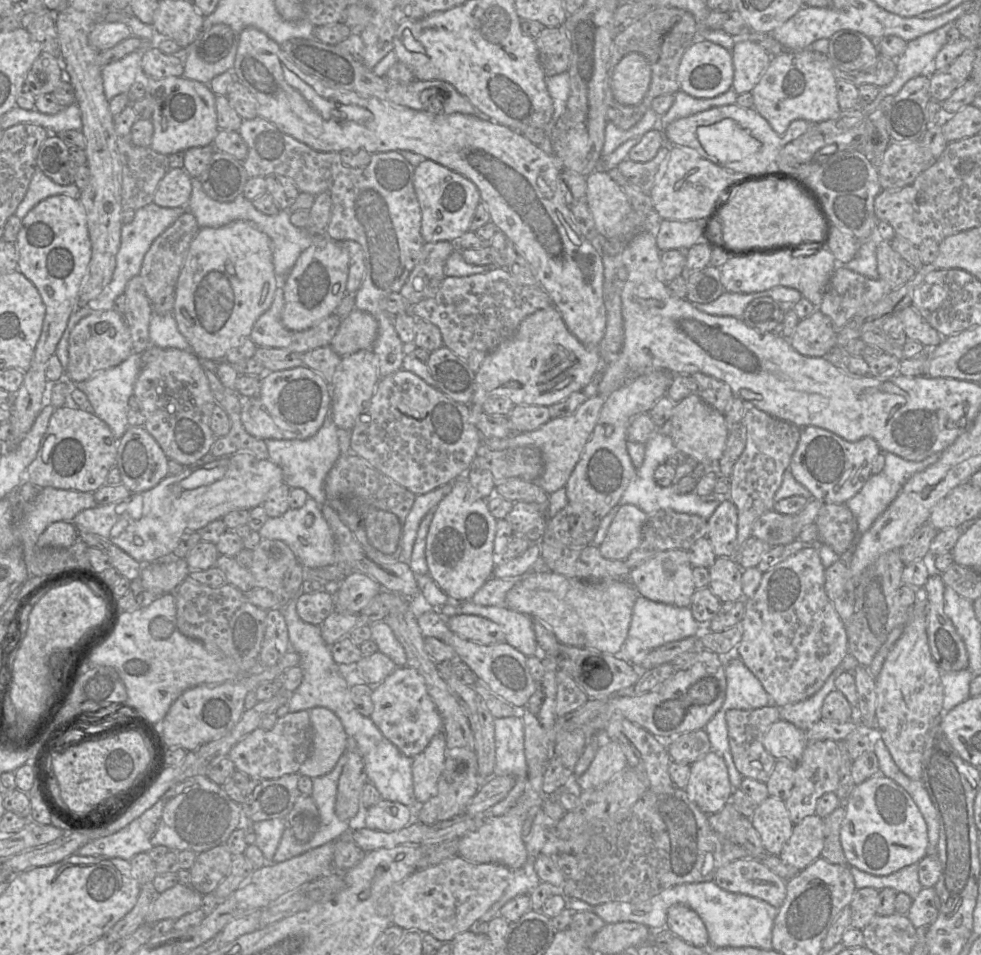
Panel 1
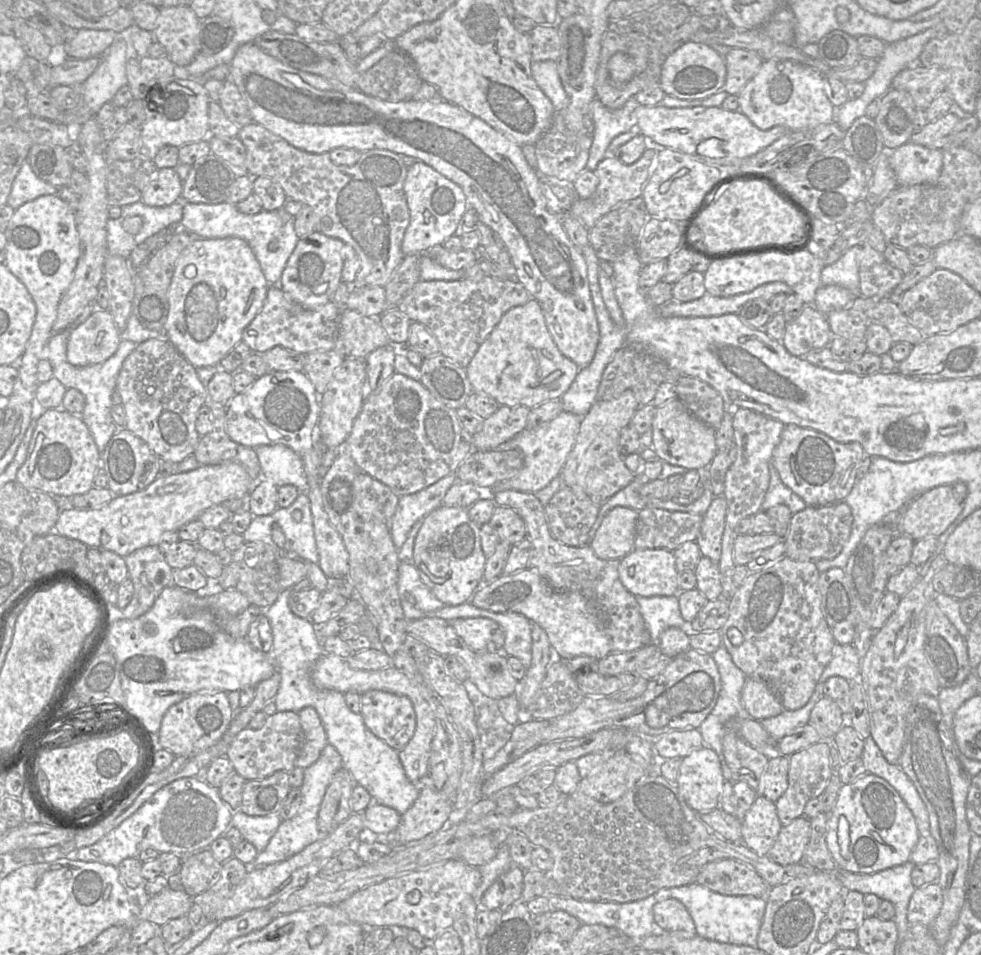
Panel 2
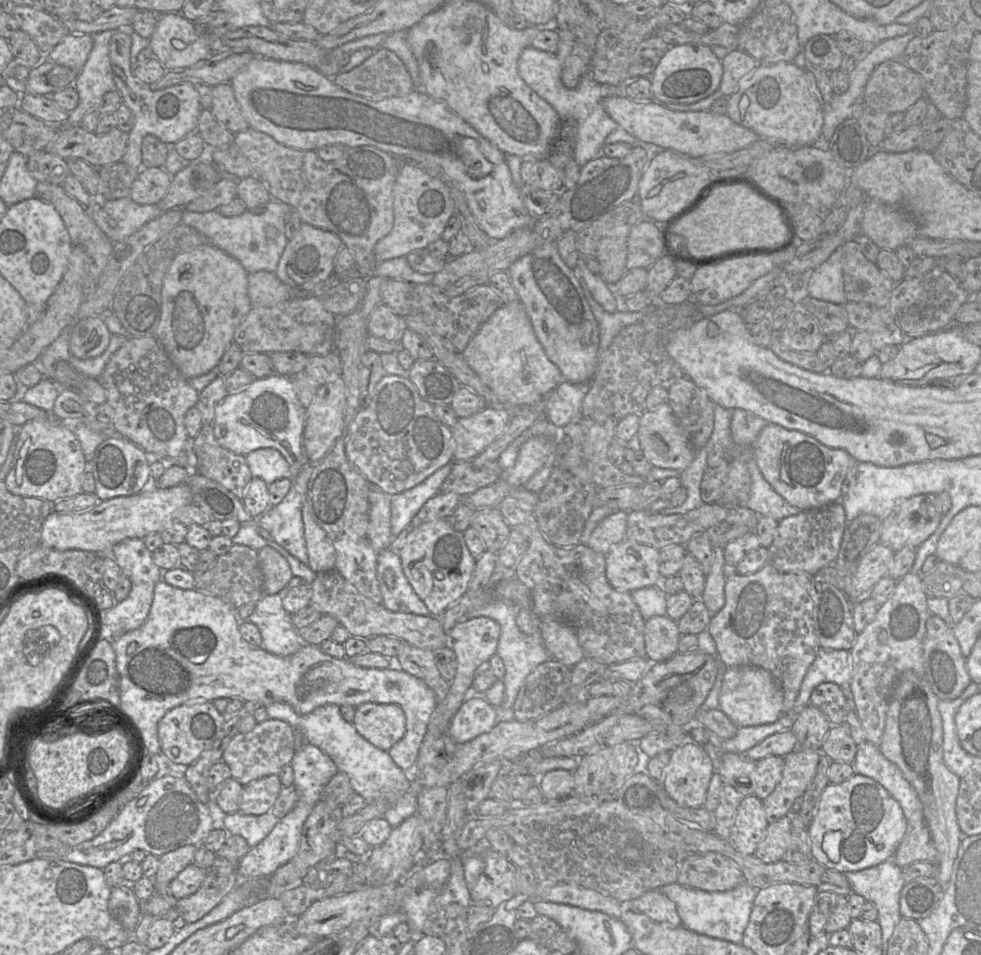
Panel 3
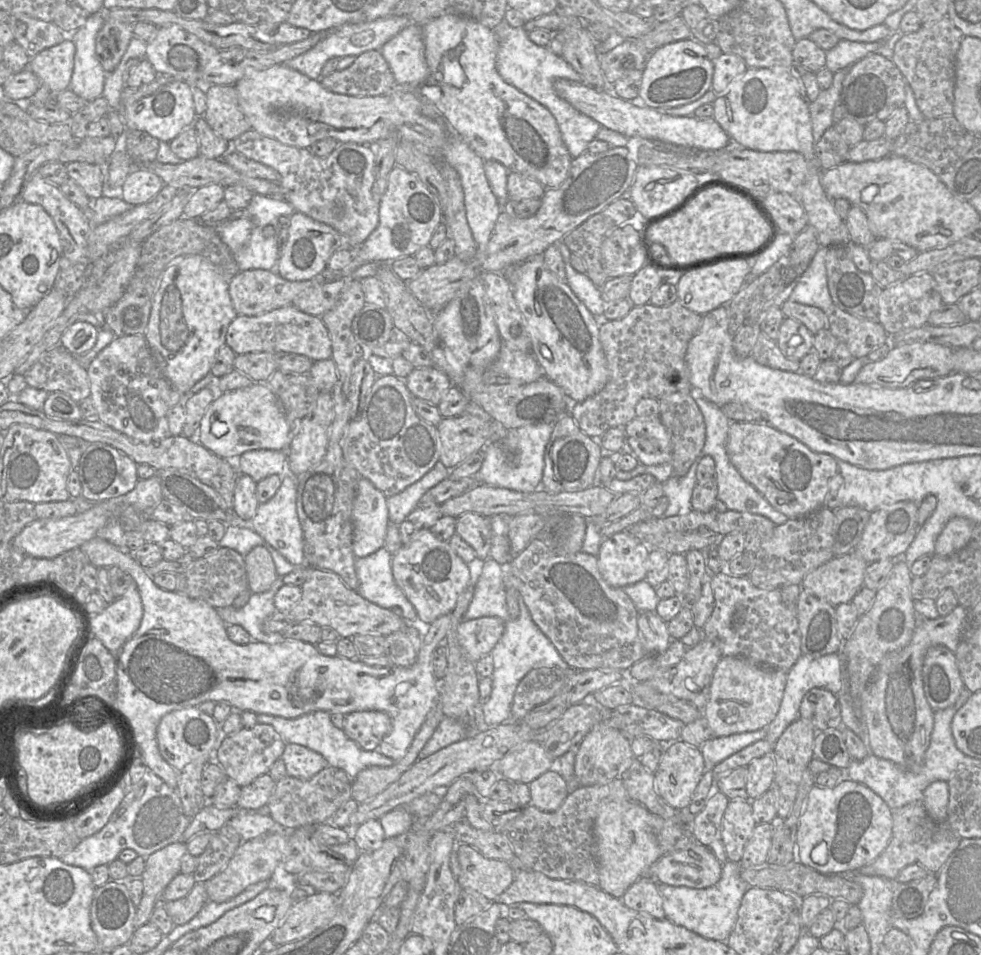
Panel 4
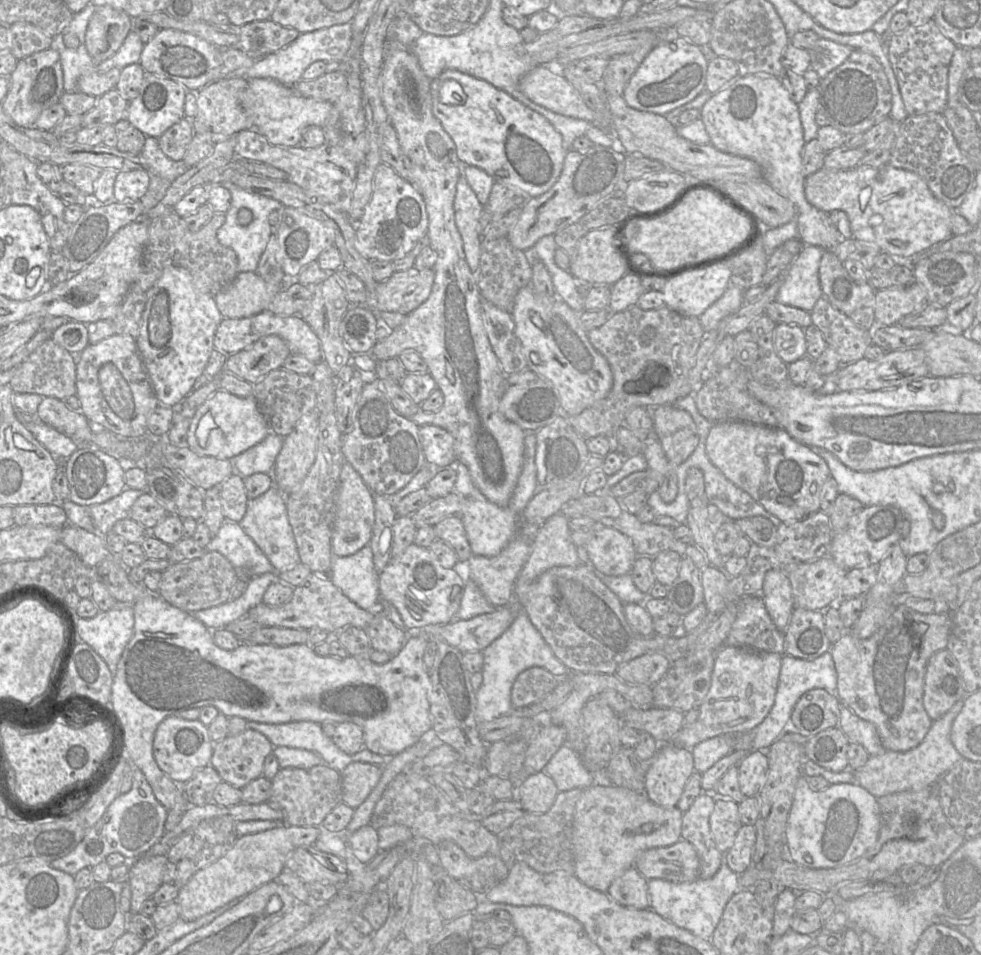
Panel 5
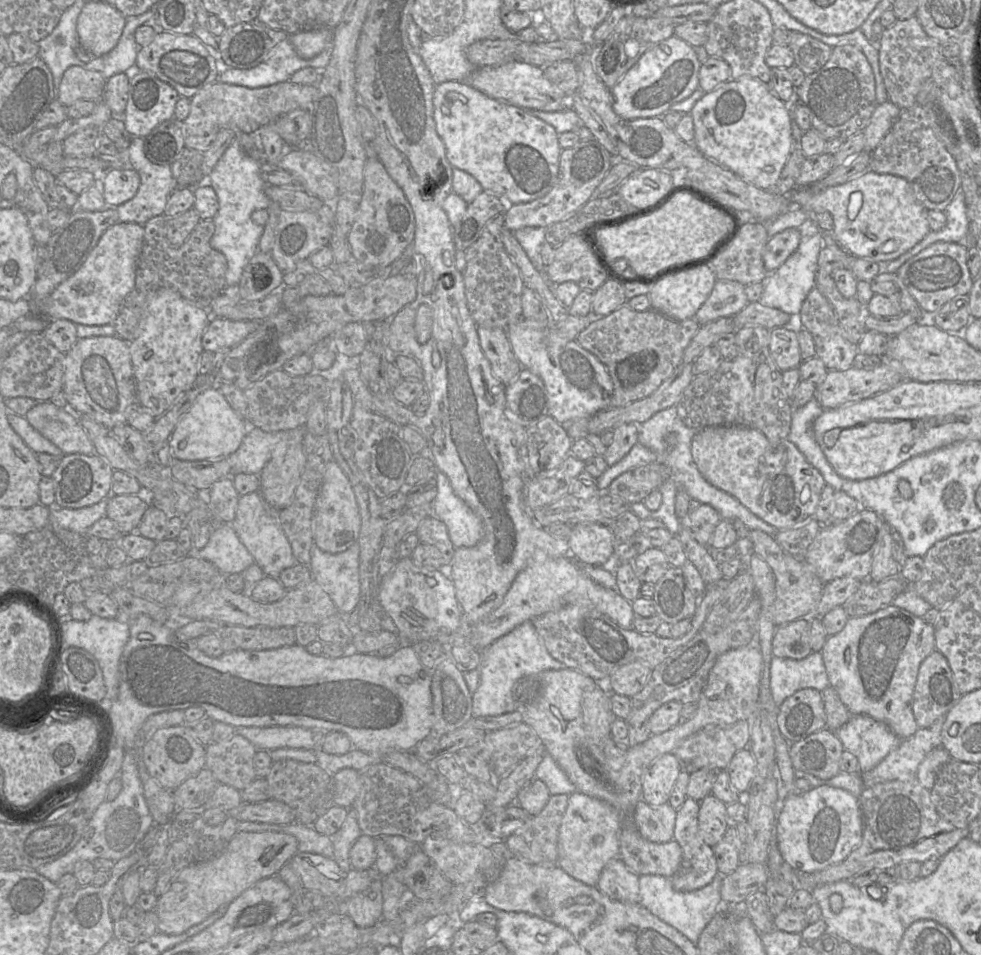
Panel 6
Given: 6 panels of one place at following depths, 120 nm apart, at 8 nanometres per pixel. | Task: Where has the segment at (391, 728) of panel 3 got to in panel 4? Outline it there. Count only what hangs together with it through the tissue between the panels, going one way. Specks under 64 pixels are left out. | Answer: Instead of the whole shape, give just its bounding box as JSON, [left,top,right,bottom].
[343,711,391,751]

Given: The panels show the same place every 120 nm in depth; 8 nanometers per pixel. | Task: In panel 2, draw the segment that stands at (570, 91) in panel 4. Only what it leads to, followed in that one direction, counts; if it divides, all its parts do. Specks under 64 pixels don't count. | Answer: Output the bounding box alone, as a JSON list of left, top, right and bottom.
[635,104,791,166]

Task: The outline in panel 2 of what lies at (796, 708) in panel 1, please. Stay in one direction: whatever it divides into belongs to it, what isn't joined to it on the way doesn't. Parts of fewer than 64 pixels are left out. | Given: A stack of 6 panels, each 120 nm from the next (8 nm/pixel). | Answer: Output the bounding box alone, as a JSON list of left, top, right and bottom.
[760,686,824,742]

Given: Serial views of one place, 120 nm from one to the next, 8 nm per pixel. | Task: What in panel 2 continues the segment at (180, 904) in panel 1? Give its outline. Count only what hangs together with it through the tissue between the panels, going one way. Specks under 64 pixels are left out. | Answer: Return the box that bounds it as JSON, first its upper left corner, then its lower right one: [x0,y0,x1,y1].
[139,887,193,926]

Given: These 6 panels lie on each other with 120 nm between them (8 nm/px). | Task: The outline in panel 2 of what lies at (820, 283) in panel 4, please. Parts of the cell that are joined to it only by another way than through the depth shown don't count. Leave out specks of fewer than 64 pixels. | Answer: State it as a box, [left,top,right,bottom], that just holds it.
[821,245,861,296]

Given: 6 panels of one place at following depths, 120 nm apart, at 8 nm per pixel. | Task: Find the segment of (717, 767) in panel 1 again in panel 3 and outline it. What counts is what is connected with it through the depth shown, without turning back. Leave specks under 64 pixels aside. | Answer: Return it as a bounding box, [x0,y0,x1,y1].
[661,742,714,808]

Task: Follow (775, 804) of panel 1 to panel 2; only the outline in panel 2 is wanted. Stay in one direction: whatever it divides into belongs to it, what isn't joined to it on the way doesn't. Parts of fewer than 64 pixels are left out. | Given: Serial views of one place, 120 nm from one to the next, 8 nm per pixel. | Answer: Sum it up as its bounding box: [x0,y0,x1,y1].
[741,794,783,855]

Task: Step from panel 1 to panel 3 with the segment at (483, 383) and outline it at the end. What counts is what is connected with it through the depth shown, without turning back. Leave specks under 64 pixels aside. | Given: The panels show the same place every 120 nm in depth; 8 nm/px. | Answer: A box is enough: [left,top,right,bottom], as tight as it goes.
[462,300,564,406]

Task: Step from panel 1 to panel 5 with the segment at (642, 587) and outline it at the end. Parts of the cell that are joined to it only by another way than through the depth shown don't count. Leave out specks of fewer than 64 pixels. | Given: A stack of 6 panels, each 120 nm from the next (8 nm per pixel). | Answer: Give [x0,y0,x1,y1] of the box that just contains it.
[585,527,638,576]

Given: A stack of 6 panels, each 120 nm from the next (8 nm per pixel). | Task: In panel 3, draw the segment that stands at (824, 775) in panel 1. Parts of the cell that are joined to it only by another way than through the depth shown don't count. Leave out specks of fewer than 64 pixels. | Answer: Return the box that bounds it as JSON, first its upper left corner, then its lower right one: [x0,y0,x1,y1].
[762,749,821,824]

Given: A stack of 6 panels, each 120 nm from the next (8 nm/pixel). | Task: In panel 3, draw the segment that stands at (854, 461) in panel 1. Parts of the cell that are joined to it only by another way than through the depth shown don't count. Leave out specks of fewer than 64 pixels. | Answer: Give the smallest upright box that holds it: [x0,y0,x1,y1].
[752,422,852,511]

